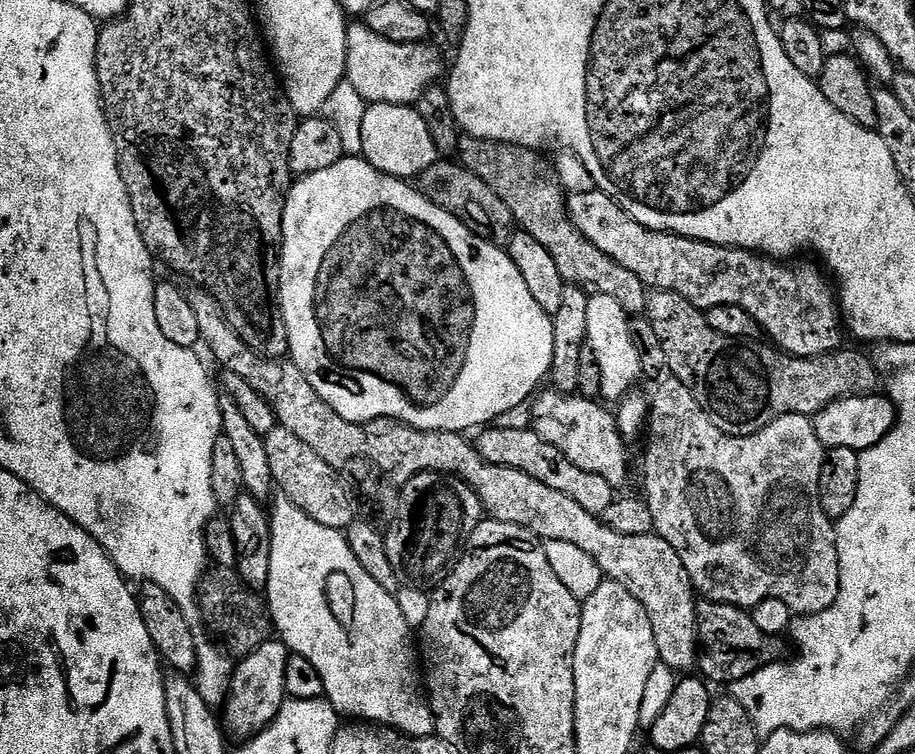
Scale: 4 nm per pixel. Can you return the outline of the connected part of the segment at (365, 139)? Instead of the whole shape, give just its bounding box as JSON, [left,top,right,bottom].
[361,104,441,181]

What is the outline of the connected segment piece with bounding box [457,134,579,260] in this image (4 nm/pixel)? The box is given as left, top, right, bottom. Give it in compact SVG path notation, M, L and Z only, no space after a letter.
M467 134L461 135L457 151L461 163L476 176L486 182L486 186L505 203L513 221L528 232L536 242L544 246L544 240L556 240L556 244L545 244L546 250L555 260L552 248L564 248L568 232L577 236L579 231L568 216L567 201L563 188L556 177L555 169L537 149L520 147L517 144L484 141Z

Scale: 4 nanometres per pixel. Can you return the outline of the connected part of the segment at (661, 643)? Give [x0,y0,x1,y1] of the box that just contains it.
[607,536,698,674]

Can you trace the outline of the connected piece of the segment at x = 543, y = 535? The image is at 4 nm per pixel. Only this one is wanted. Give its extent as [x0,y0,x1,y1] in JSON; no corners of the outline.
[392,428,601,546]

